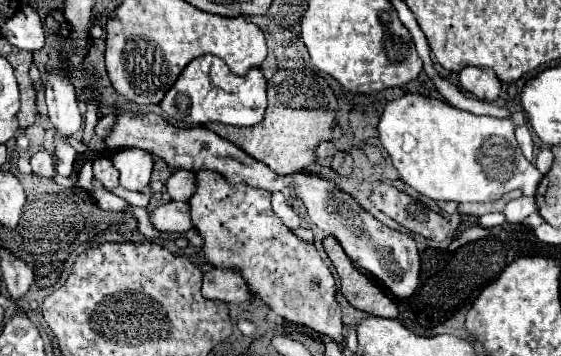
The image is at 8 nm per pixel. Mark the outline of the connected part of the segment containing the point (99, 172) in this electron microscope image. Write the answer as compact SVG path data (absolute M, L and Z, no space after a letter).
M99 157L93 161L93 173L95 177L107 187L107 189L113 189L119 185L119 175L117 175L117 169L113 167L111 159L107 157Z

